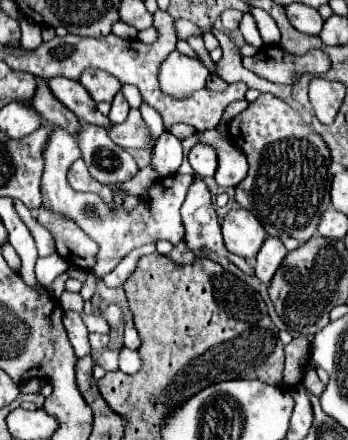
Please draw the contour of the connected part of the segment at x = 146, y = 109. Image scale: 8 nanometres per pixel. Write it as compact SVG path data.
M141 105L139 109L141 109L143 121L145 121L147 131L149 131L149 143L147 143L147 145L151 147L151 141L155 141L155 137L159 137L159 135L165 131L165 127L163 127L161 115L159 115L153 107L149 107L149 105Z

